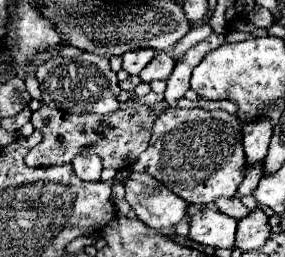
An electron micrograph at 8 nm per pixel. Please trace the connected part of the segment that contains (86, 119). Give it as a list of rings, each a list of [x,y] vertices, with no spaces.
[[[127,104],[125,108],[119,108],[107,116],[69,114],[41,106],[31,116],[31,122],[35,130],[43,134],[43,142],[33,150],[29,150],[25,162],[27,166],[55,166],[55,164],[69,164],[75,156],[97,154],[103,158],[105,168],[125,170],[131,164],[135,164],[139,154],[147,148],[155,120],[157,114],[143,104]]]

